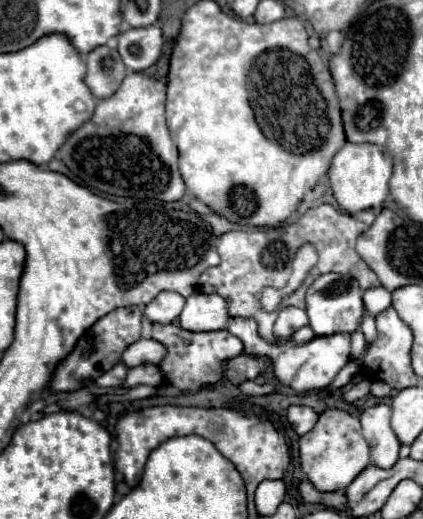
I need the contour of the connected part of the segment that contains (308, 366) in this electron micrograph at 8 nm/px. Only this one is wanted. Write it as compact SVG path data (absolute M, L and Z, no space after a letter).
M231 317L227 323L227 331L235 333L243 343L245 351L255 357L267 357L273 365L273 373L281 385L289 385L297 393L309 393L309 391L319 391L325 389L333 377L349 363L349 335L347 333L337 333L329 337L313 337L307 343L293 345L291 341L271 345L265 339L257 335L257 323L253 319L243 319L243 317Z

